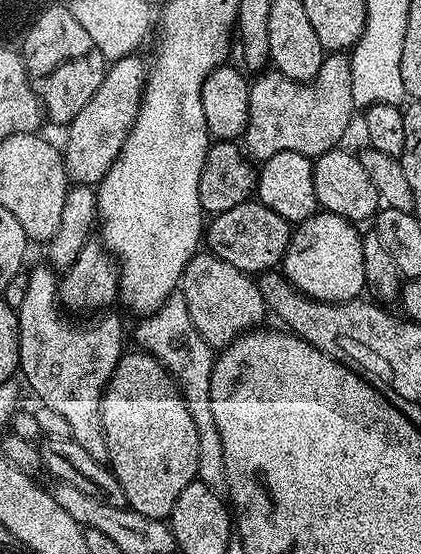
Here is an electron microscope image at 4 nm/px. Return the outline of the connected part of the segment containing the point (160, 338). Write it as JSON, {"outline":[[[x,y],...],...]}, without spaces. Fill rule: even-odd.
{"outline":[[[182,293],[170,295],[152,315],[142,316],[135,327],[135,339],[140,348],[158,359],[159,363],[171,374],[179,384],[179,392],[183,395],[185,405],[189,405],[189,413],[193,416],[193,425],[197,425],[197,469],[198,482],[216,489],[227,482],[225,477],[225,461],[221,449],[221,433],[213,421],[211,400],[211,370],[215,367],[216,352],[197,333],[193,325],[193,317],[189,317],[189,305],[185,305]]]}

